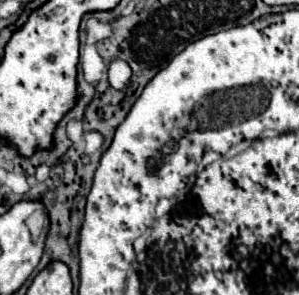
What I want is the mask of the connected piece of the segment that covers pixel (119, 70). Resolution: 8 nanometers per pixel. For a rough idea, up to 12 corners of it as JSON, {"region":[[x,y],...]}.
{"region":[[125,61],[111,62],[108,80],[122,90],[130,83],[131,68]]}

